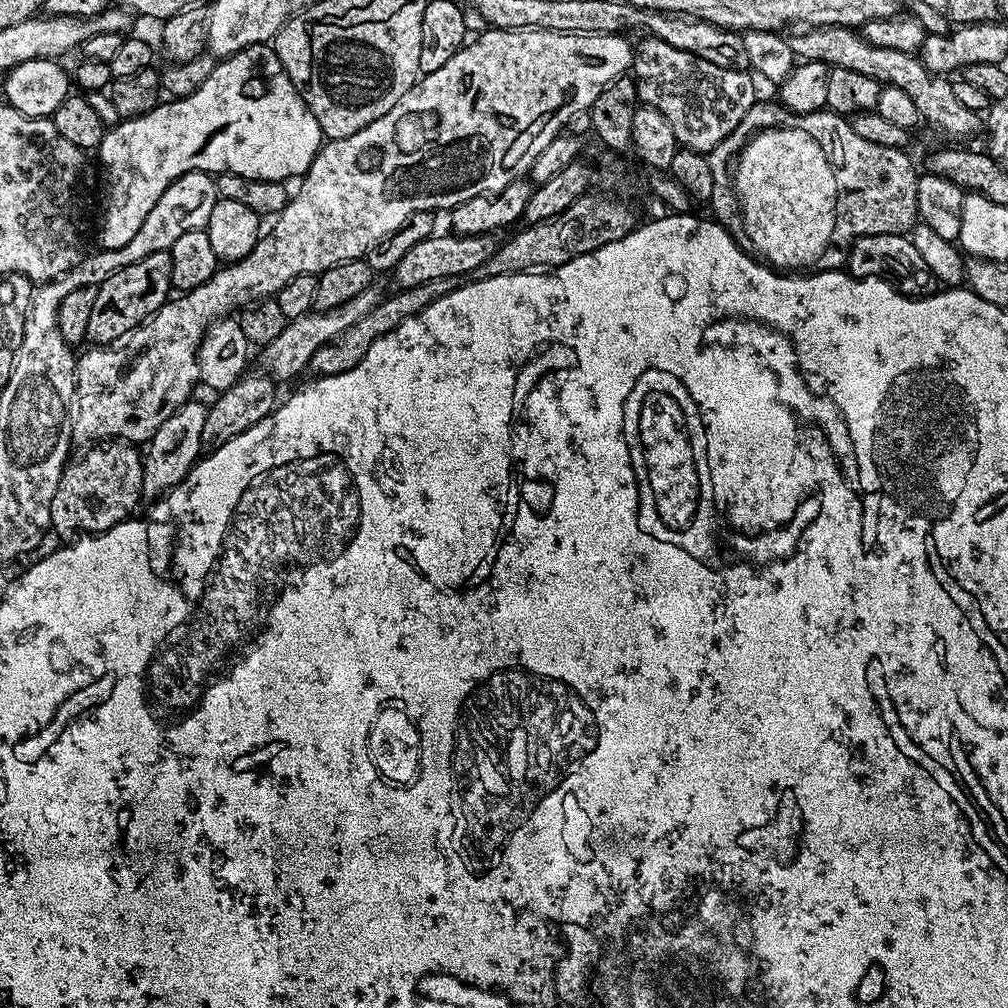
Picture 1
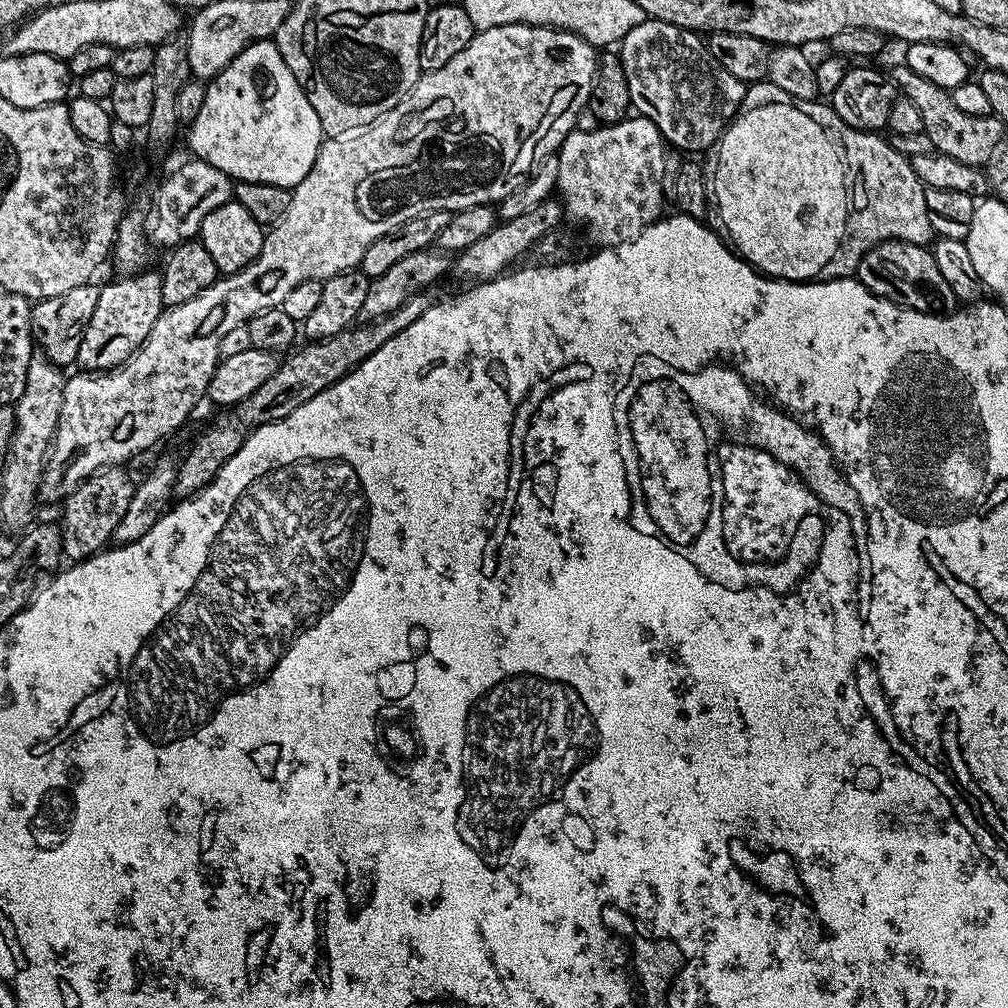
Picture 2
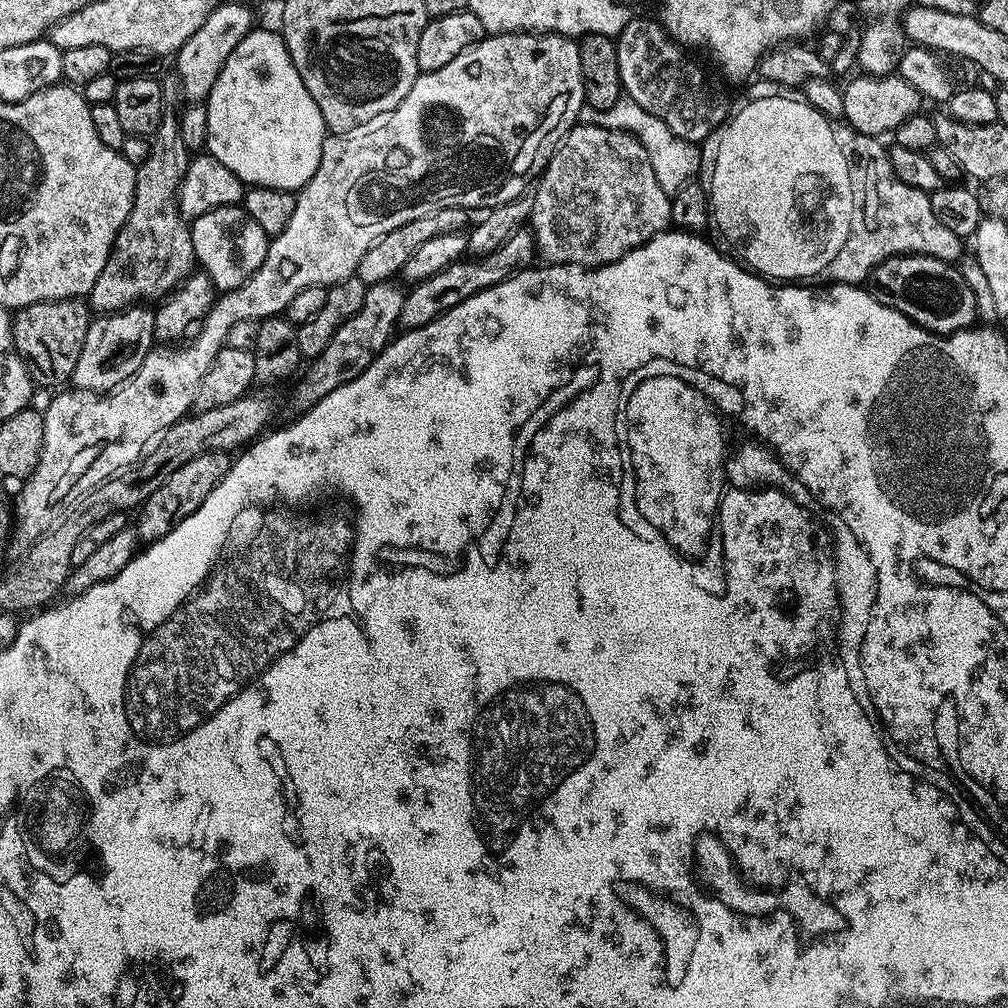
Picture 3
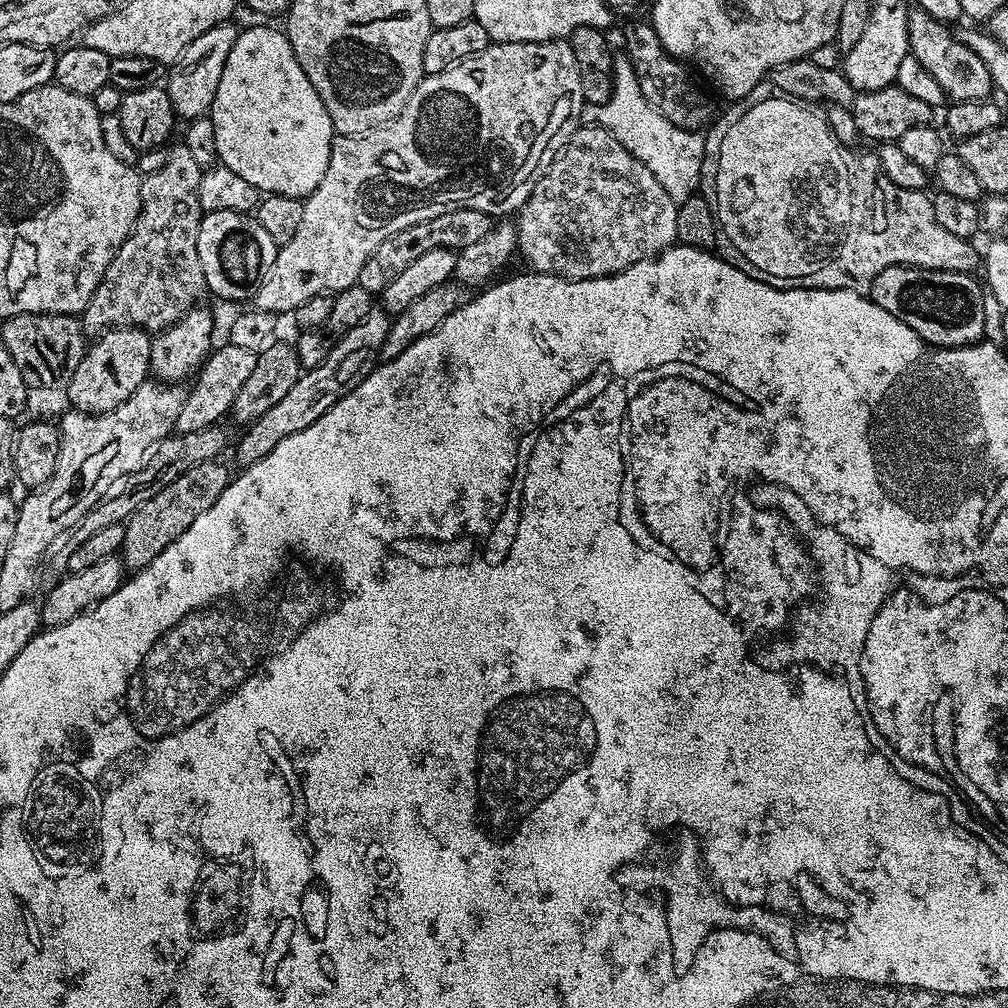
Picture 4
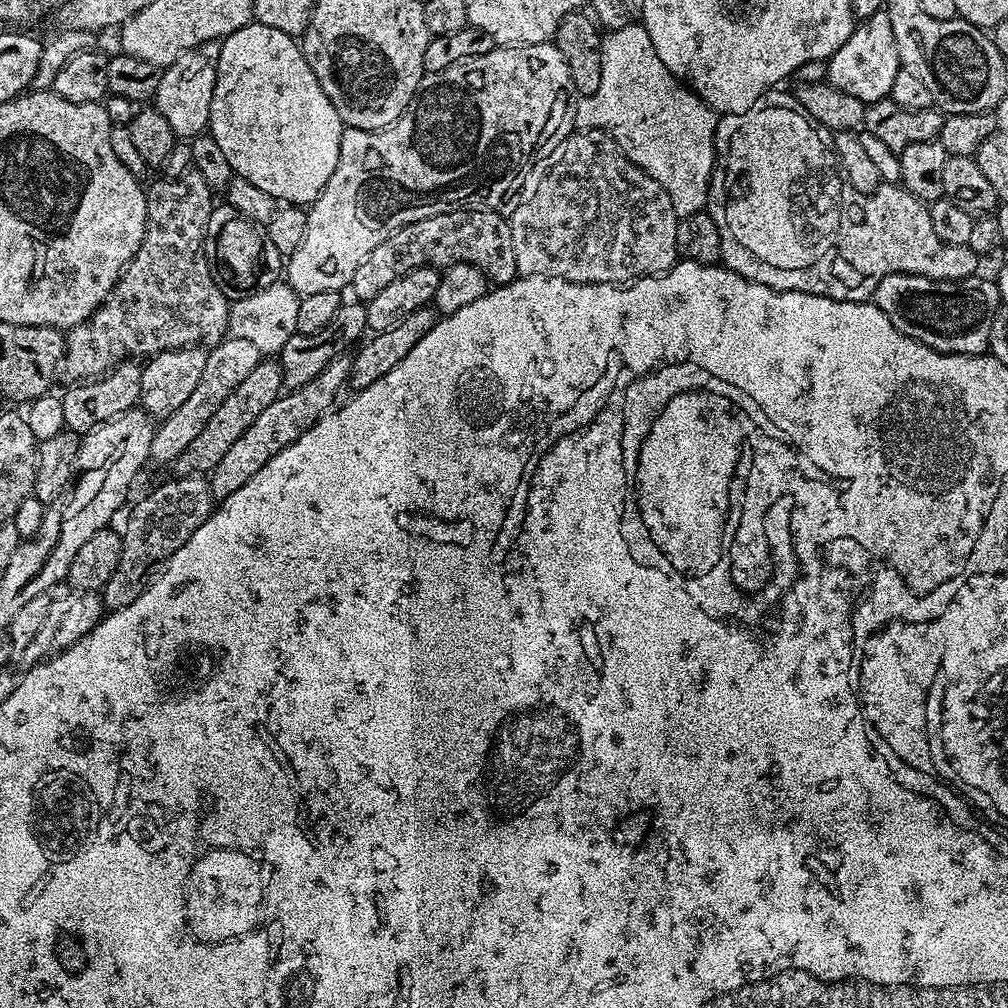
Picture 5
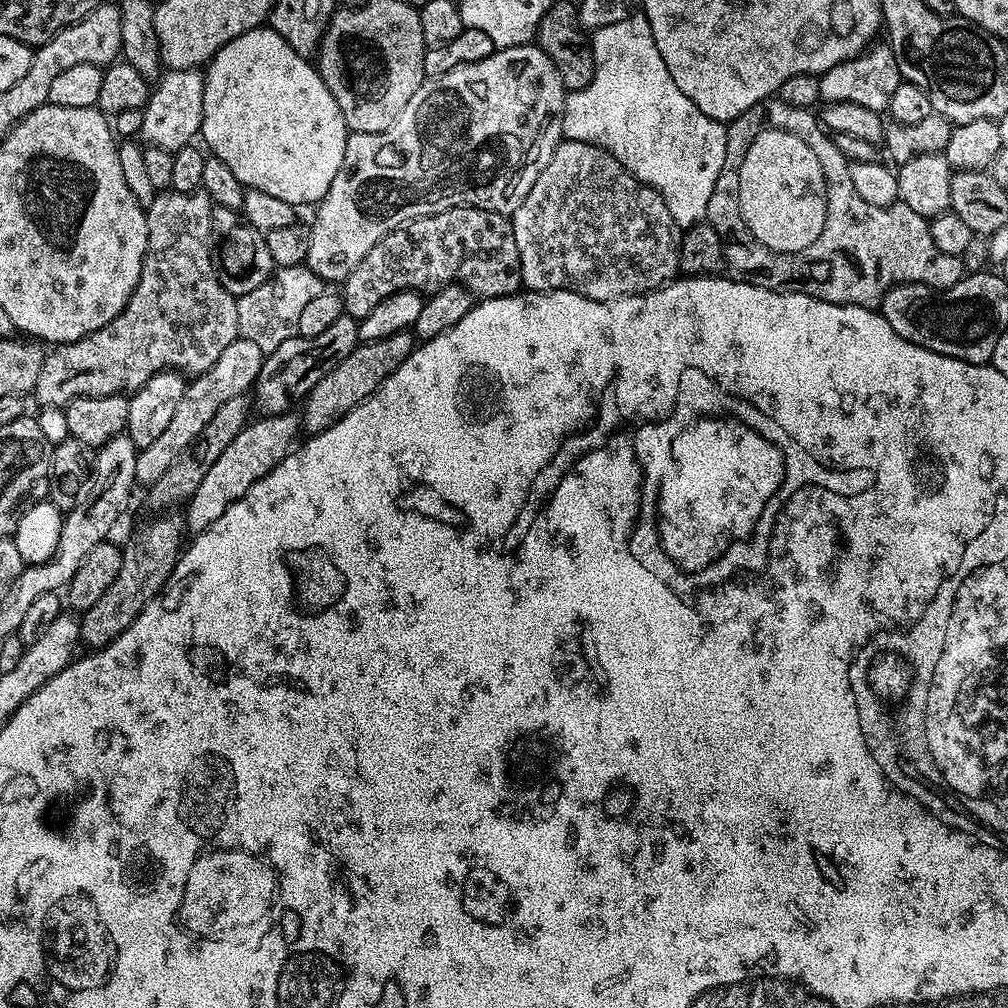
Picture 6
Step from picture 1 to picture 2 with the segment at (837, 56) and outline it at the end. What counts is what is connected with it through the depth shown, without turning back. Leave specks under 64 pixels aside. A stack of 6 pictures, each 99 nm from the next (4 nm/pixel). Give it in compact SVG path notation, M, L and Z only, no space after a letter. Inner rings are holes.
M906 66L899 67L890 72L891 79L902 93L903 99L914 102L914 107L921 112L923 131L930 142L934 142L936 152L958 158L958 162L966 162L966 166L971 168L987 165L988 159L994 154L994 146L1002 138L1002 125L998 117L962 114L962 110L954 106L954 98L949 89L934 86L934 82L919 77Z

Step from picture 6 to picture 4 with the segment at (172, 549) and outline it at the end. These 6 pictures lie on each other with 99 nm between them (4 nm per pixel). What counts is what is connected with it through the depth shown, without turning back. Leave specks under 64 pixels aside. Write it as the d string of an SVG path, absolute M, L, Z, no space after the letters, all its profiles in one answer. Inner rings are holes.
M207 460L205 464L194 466L182 474L182 478L174 478L170 486L158 490L150 502L146 502L124 524L124 543L122 545L122 563L125 569L139 570L145 568L168 544L174 543L180 535L194 522L198 514L210 510L214 502L226 490L230 483L228 468L224 462Z

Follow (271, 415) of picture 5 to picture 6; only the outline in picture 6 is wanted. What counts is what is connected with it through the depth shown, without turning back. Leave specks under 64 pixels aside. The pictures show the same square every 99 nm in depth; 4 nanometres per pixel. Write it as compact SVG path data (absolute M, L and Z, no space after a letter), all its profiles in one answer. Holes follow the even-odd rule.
M289 410L277 416L261 415L260 420L253 419L244 425L238 438L234 438L234 442L230 442L230 446L222 450L218 462L210 466L206 478L202 478L201 485L186 502L185 527L191 533L199 534L214 526L214 522L218 522L218 518L226 514L231 504L238 502L238 498L242 498L267 472L271 472L280 465L281 460L287 458L297 443L296 435L301 435L302 432L301 417L294 413L295 411Z

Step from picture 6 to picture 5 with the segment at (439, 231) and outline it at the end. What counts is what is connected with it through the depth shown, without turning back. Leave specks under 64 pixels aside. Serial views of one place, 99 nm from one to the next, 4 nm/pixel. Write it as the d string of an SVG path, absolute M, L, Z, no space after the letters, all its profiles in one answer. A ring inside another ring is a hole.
M460 208L457 212L434 214L425 220L402 226L396 232L392 232L390 238L386 238L386 242L374 246L374 250L370 250L366 262L362 262L362 266L358 266L358 270L354 270L350 292L356 295L353 297L357 301L367 302L370 298L374 298L374 294L379 294L389 282L394 282L394 278L402 278L402 274L406 274L410 270L425 266L443 270L450 267L451 264L473 264L475 268L480 268L484 272L493 285L511 284L518 276L511 223L496 212Z

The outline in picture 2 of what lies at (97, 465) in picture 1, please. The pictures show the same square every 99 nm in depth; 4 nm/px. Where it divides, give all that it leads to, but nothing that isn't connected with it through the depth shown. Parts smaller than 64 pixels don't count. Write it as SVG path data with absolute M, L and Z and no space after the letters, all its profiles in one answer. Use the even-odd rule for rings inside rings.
M113 466L95 472L63 500L63 555L69 561L84 560L88 556L93 556L95 552L103 552L105 548L109 547L114 530L118 526L118 522L122 522L122 518L130 506L130 498L136 489L134 480L131 480L124 471L123 467Z

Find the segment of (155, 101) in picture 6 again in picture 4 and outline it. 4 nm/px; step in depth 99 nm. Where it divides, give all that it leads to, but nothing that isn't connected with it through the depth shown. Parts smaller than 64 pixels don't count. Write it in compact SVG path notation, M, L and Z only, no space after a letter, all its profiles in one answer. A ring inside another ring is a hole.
M229 22L206 30L206 34L200 34L171 65L166 76L166 87L177 117L185 121L196 120L211 109L214 94L218 94L218 82L222 82L226 58L230 58L230 50L238 35L238 28L234 25Z

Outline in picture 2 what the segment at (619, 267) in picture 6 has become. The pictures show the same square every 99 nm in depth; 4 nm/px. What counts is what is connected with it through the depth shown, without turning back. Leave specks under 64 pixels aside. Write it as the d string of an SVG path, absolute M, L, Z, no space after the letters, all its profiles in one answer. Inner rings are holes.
M632 114L619 120L617 124L592 126L596 128L577 127L560 143L555 153L558 158L558 182L556 192L564 215L576 224L588 227L588 236L596 243L597 249L617 248L633 240L642 230L661 219L666 200L666 180L664 184L664 135L642 115Z

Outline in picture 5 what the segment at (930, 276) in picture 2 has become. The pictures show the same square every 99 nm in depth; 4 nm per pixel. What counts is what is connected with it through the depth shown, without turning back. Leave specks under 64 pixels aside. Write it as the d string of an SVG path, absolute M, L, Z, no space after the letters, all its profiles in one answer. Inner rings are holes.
M899 272L898 274L886 274L882 282L873 290L870 300L875 304L886 318L904 336L925 344L935 352L952 352L956 356L979 356L988 352L988 339L990 338L990 326L994 322L994 314L1002 306L1000 299L1000 287L995 279L980 280L979 275L971 276L965 280L931 280L914 274Z

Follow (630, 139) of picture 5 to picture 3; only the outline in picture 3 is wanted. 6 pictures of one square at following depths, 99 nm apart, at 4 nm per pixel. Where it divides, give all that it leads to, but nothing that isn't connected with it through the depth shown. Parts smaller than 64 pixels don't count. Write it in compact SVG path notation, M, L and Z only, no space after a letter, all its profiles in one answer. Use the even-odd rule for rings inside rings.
M621 98L609 112L589 111L587 115L587 123L597 124L603 128L621 128L622 131L636 136L650 158L654 174L658 178L658 186L662 186L664 192L676 192L695 177L692 175L700 172L700 148L688 140L678 138L678 134L674 134L670 126L666 126L666 122L654 118L654 114L644 112L642 106L638 106L633 100Z

